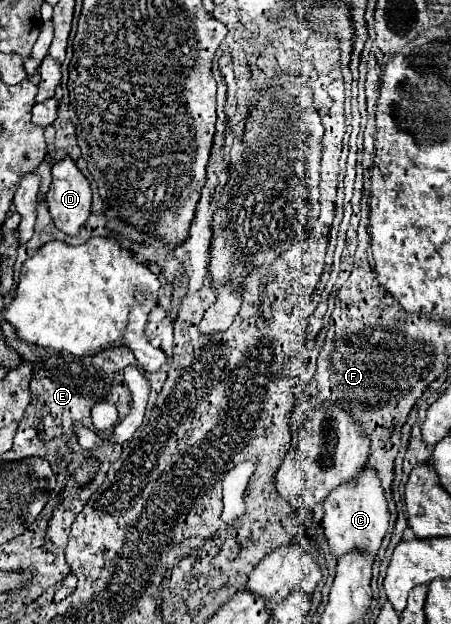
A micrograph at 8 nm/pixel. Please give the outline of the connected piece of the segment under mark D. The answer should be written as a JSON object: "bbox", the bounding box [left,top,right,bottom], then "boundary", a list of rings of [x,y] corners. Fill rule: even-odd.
{"bbox":[45,158,91,236],"boundary":[[[71,158],[53,166],[53,182],[45,194],[53,224],[69,236],[77,236],[91,214],[91,184]]]}

